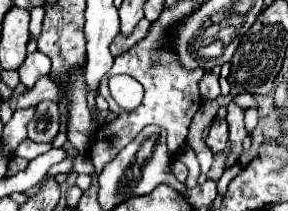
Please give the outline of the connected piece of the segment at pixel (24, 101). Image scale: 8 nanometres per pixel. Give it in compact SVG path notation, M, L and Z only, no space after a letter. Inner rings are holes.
M40 78L32 88L26 88L26 92L20 94L16 100L16 110L30 108L42 100L56 102L56 84L52 84L52 80L48 80L48 78Z

